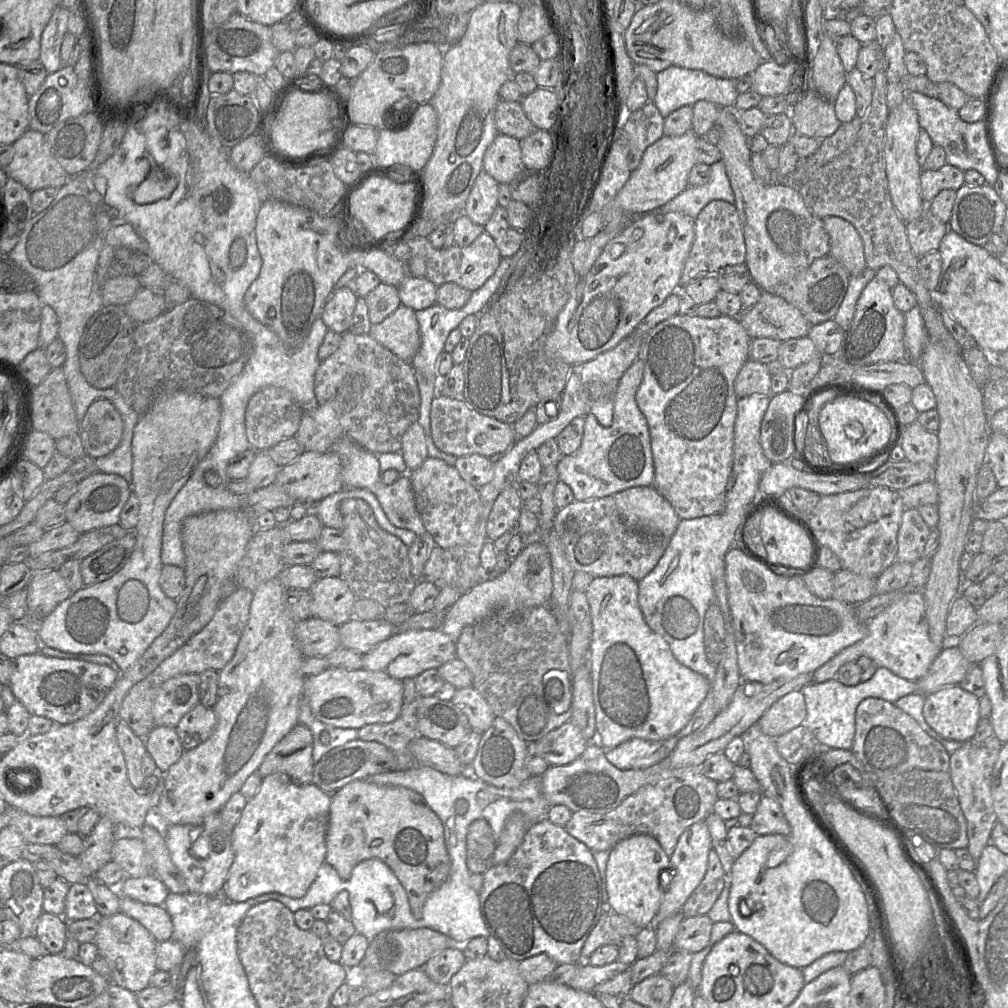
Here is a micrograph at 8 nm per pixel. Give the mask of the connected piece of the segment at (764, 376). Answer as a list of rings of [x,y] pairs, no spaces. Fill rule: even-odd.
[[[747,360],[734,381],[734,390],[738,398],[752,394],[773,395],[771,393],[771,374],[766,365]]]

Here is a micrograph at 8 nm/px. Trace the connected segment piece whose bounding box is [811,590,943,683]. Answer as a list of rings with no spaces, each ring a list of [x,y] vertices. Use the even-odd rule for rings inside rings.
[[[921,590],[906,591],[899,600],[865,624],[865,636],[841,650],[813,672],[811,682],[822,683],[835,679],[841,666],[856,661],[861,656],[871,658],[878,667],[885,667],[904,679],[918,681],[928,672],[931,664],[943,649],[935,645],[930,638],[925,600]]]

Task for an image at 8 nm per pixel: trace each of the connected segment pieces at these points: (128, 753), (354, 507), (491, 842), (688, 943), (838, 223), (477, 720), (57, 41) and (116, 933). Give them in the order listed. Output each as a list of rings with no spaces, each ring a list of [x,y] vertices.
[[[121,721],[116,726],[116,737],[123,751],[129,781],[136,790],[142,791],[146,778],[142,772],[142,759],[147,754],[145,739],[136,735]]]
[[[345,499],[340,504],[343,518],[345,548],[339,552],[339,577],[346,582],[357,598],[372,599],[385,609],[408,601],[417,585],[411,574],[408,548],[398,537],[383,530],[372,508],[362,499]]]
[[[484,819],[473,821],[466,837],[466,863],[471,874],[483,874],[493,865],[497,839]]]
[[[708,915],[683,917],[673,941],[675,951],[696,953],[709,943],[713,922]]]
[[[826,216],[822,221],[830,239],[828,255],[841,263],[850,276],[862,274],[867,265],[863,241],[857,229],[849,221],[838,216]]]
[[[473,687],[456,689],[450,701],[466,715],[472,731],[485,732],[496,718],[488,702]]]
[[[56,6],[41,34],[39,61],[48,73],[54,73],[63,67],[60,50],[64,36],[68,33],[69,13],[67,8]]]
[[[121,911],[106,917],[98,917],[98,931],[94,940],[110,966],[110,982],[137,993],[150,985],[150,979],[158,970],[156,966],[158,944],[153,935],[137,920]]]

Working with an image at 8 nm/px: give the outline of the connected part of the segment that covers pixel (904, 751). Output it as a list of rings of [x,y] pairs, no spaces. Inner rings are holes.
[[[866,698],[857,706],[851,752],[865,771],[877,776],[892,776],[913,769],[950,772],[951,754],[946,748],[929,736],[909,714],[879,698]]]

